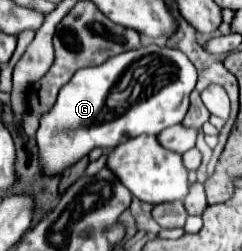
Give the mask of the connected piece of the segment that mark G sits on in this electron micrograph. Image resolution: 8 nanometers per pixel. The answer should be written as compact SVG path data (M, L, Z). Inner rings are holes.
M140 46L112 56L100 66L82 68L60 90L54 108L40 118L36 142L46 174L58 174L78 162L92 148L114 148L128 138L180 124L188 110L188 96L196 86L194 64L174 48Z

